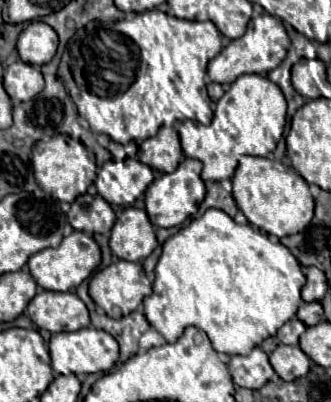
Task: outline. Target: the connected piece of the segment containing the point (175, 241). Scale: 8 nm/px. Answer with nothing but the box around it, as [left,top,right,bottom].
[143,209,305,355]

